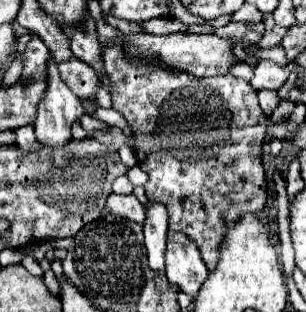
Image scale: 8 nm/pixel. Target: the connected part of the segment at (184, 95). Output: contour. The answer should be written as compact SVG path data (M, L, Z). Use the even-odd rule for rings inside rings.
M119 34L103 42L103 62L111 80L113 108L127 118L133 138L129 142L119 128L95 132L91 138L115 148L129 144L135 150L141 170L149 176L145 184L147 198L167 206L169 230L179 230L193 238L207 268L213 272L227 230L243 214L261 212L267 202L267 174L261 158L267 130L263 126L257 90L231 74L197 78L187 72L167 72L159 64L135 68L123 56L123 38Z

